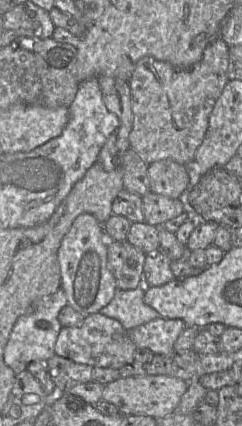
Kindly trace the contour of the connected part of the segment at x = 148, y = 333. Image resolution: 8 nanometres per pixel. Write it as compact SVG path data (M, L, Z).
M159 317L128 332L136 348L149 349L154 355L169 356L185 327L181 319Z

